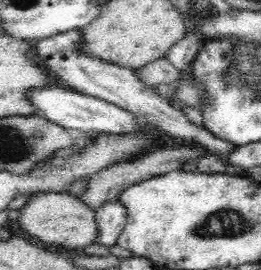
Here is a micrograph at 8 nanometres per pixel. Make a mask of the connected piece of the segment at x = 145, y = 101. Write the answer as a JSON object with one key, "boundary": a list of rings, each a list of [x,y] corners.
{"boundary":[[[68,30],[67,32],[56,34],[49,38],[44,38],[43,40],[38,40],[34,44],[34,50],[37,51],[37,63],[41,63],[41,68],[47,69],[48,75],[53,76],[54,82],[61,87],[71,89],[74,92],[79,92],[86,96],[97,97],[110,104],[115,104],[126,112],[136,115],[137,123],[141,126],[146,126],[147,128],[155,126],[157,130],[161,130],[161,132],[171,135],[171,137],[188,139],[189,143],[193,145],[199,142],[204,148],[209,148],[208,152],[210,155],[219,155],[222,157],[229,155],[231,150],[235,148],[233,143],[224,142],[223,140],[216,138],[204,127],[198,128],[195,124],[191,124],[184,112],[180,112],[173,106],[170,106],[168,100],[166,100],[165,97],[159,96],[154,87],[149,87],[147,84],[144,84],[139,77],[137,77],[134,70],[101,61],[101,59],[95,56],[83,53],[83,51],[81,51],[81,30]]]}

